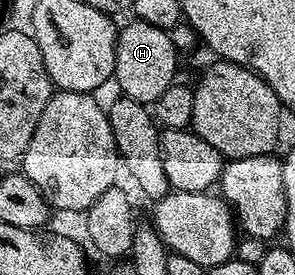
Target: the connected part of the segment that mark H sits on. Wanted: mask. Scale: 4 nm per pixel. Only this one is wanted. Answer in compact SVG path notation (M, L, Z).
M129 20L125 26L119 27L116 35L116 72L114 82L120 85L119 93L130 100L138 100L151 104L166 92L166 88L174 85L172 78L176 74L176 57L178 51L172 43L169 31L154 28L154 24L146 24Z

